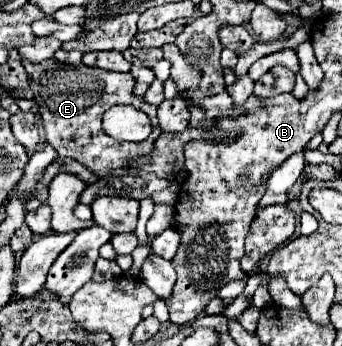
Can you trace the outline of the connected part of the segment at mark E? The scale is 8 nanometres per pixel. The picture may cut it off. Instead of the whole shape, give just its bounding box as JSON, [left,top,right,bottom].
[22,59,160,177]

